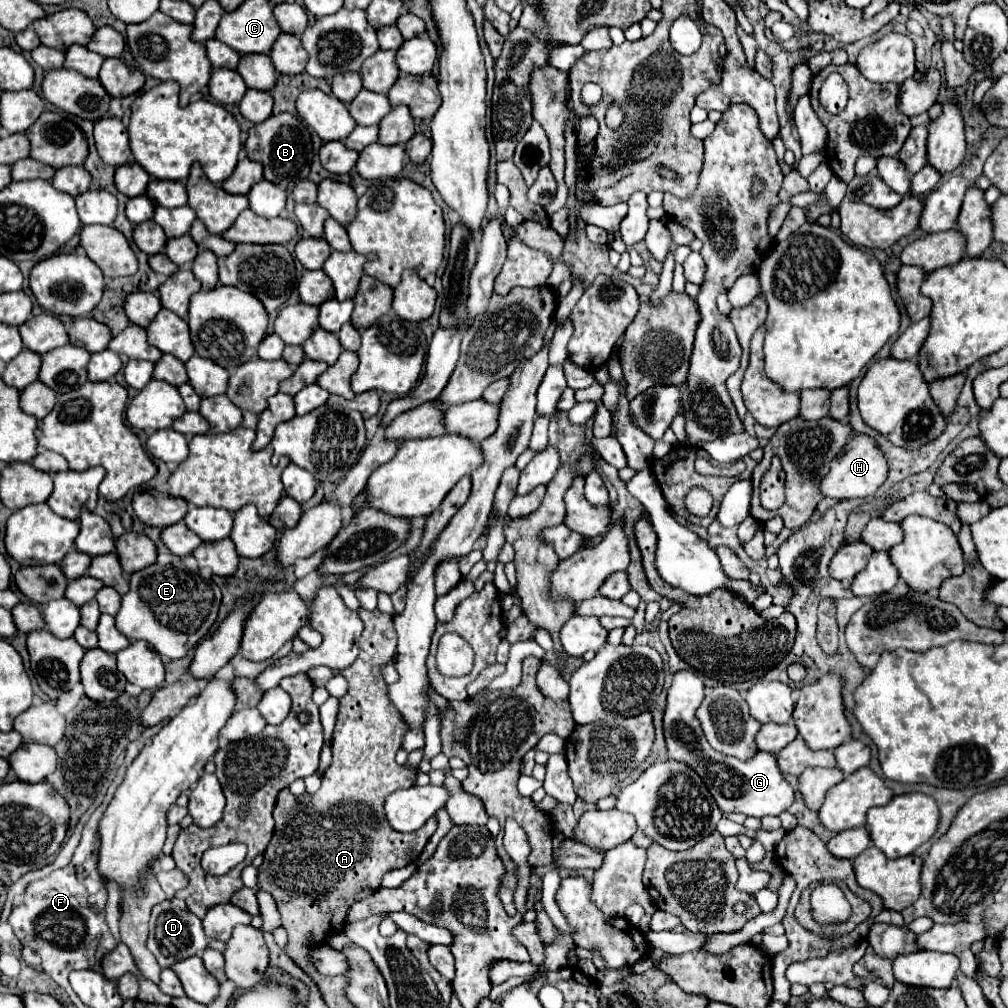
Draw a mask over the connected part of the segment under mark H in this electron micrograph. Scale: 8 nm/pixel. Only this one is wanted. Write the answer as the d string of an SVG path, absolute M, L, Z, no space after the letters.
M853 435L839 457L833 459L833 465L825 479L821 479L821 495L831 499L855 499L855 497L871 497L887 479L887 459L875 445L871 437Z

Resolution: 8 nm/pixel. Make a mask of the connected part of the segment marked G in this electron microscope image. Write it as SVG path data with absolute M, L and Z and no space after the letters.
M679 671L673 675L673 683L667 691L667 705L663 713L663 733L669 759L689 765L707 785L713 799L723 813L743 813L747 817L765 817L783 813L795 799L791 785L777 769L777 761L771 753L755 753L749 761L739 761L717 753L705 739L697 719L697 709L703 701L703 681L693 671Z

